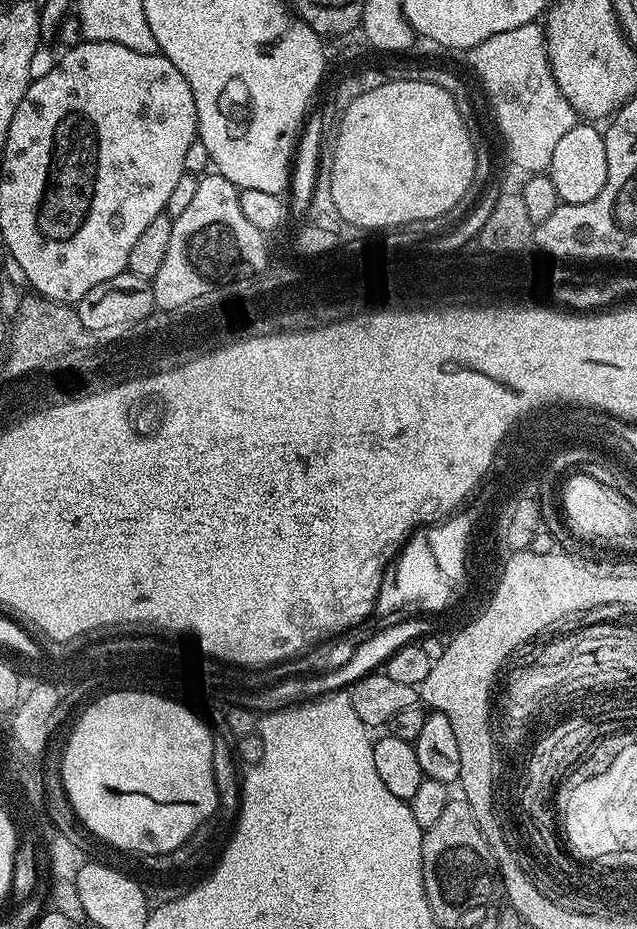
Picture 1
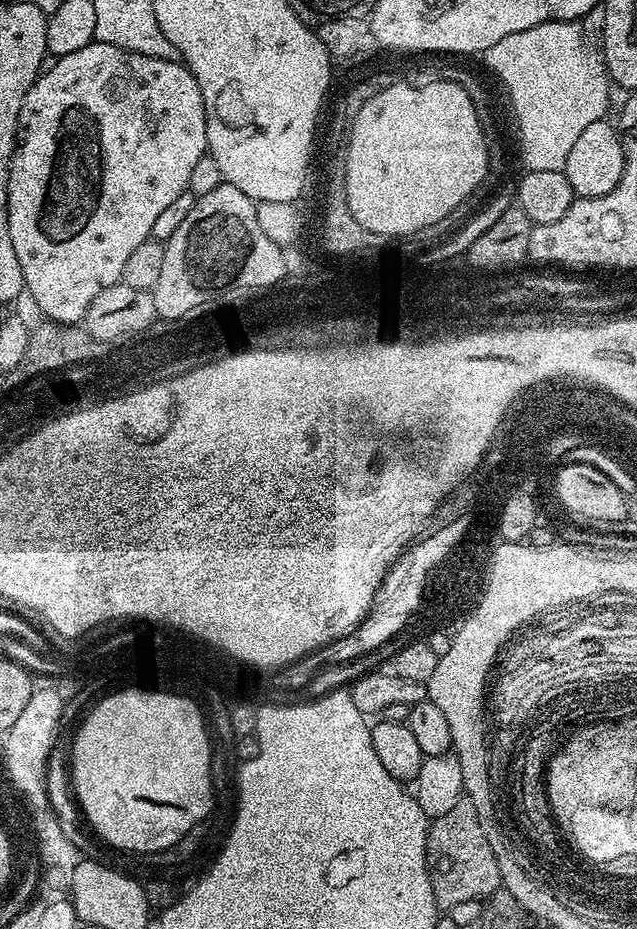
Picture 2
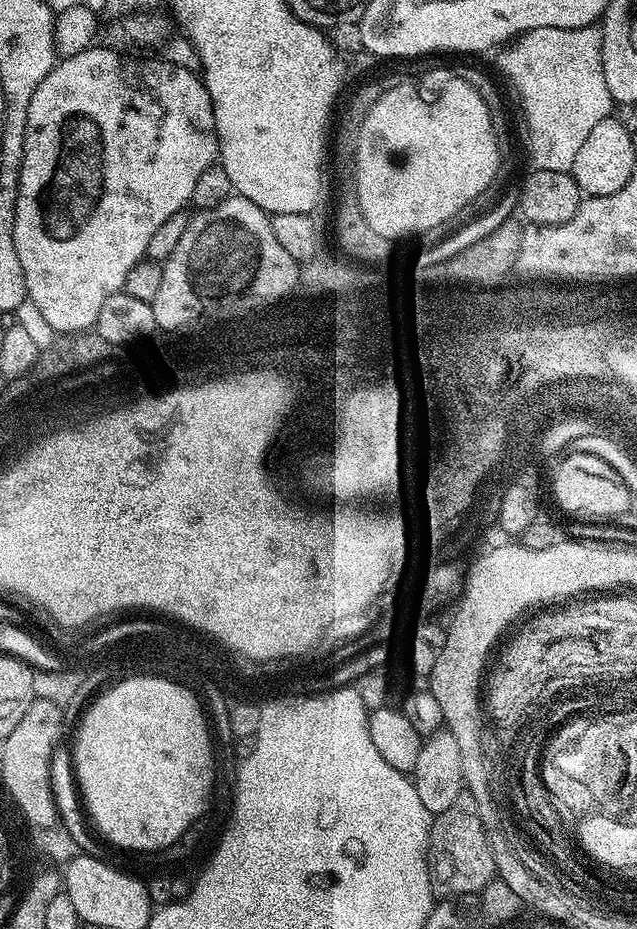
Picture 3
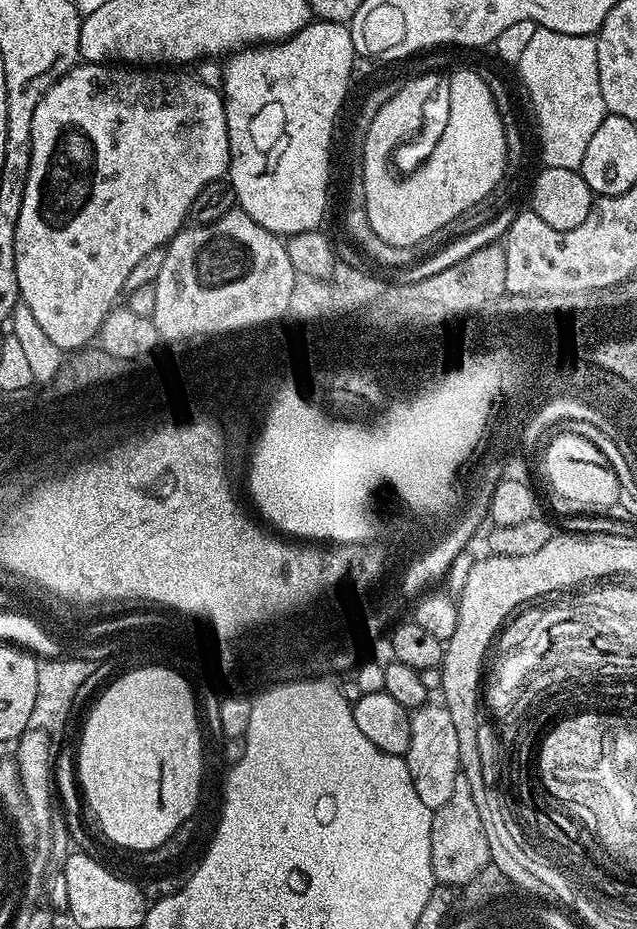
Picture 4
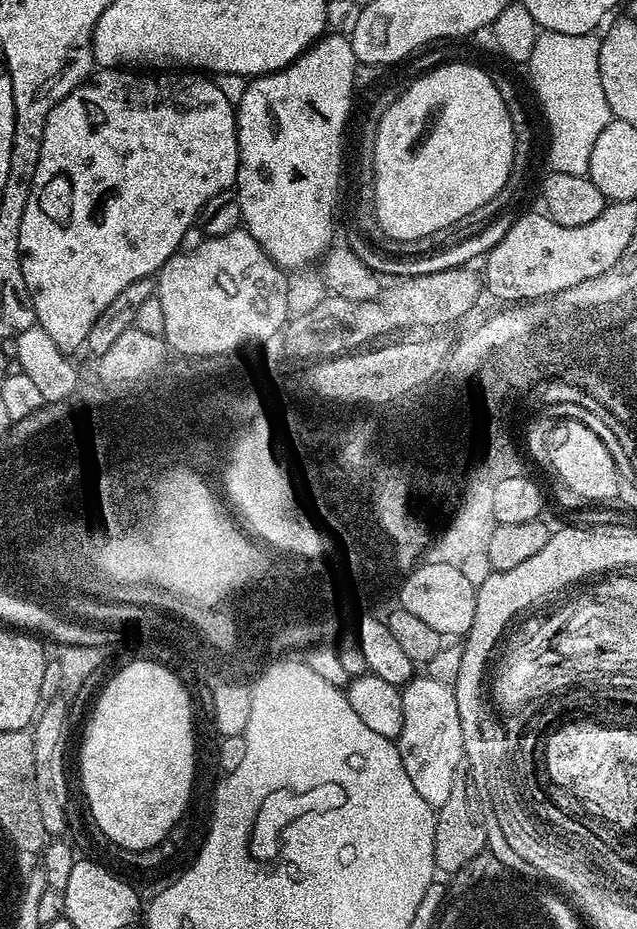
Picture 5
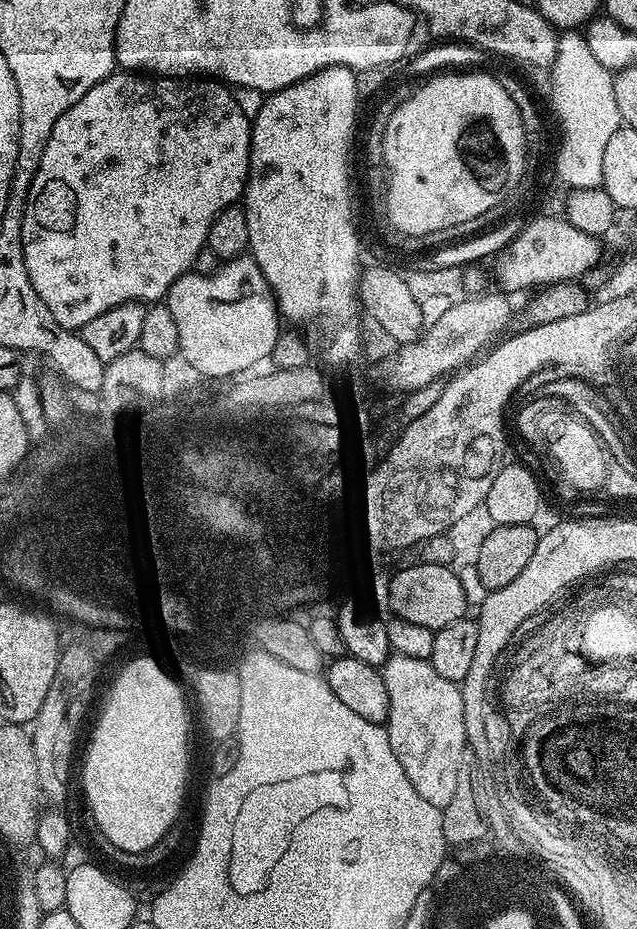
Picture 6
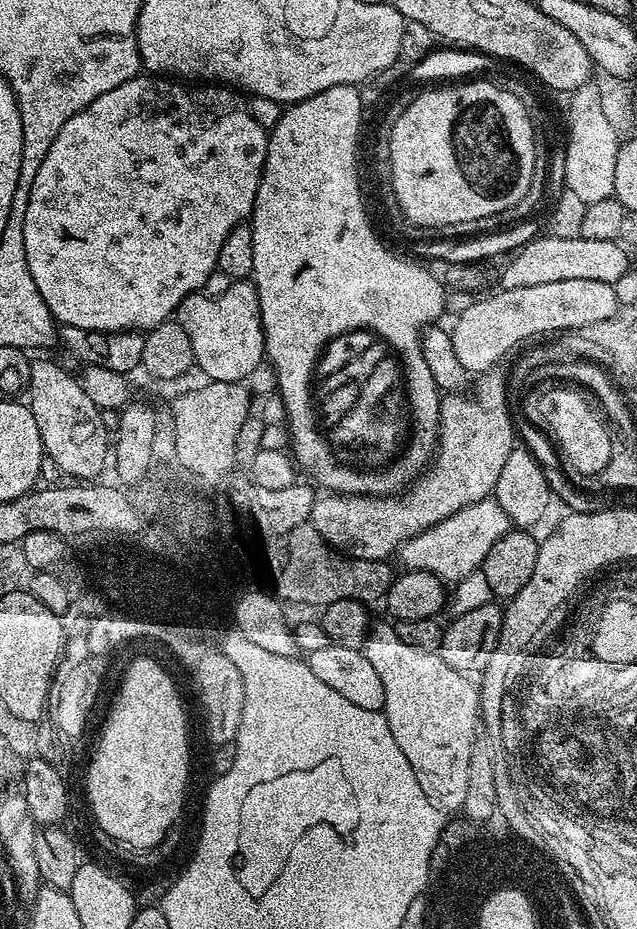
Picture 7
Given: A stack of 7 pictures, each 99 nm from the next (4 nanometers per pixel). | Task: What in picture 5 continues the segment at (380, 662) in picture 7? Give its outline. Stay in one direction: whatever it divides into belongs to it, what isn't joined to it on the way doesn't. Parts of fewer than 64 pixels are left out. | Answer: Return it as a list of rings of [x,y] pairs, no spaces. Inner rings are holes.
[[[420,674],[403,685],[400,697],[402,730],[398,737],[398,747],[402,766],[406,766],[410,782],[414,782],[414,790],[418,790],[422,798],[426,798],[432,809],[439,810],[442,802],[450,798],[450,786],[454,786],[454,774],[466,756],[456,693],[449,685]]]

